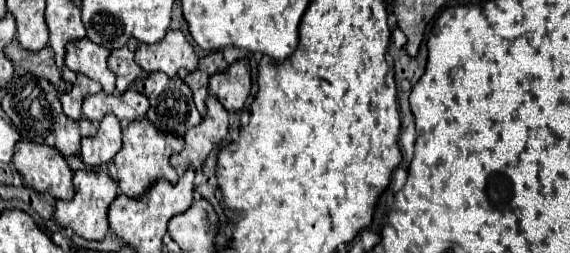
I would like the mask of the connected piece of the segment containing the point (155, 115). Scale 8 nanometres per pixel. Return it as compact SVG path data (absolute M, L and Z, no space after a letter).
M154 72L150 74L146 80L138 80L136 82L136 88L148 98L150 102L150 110L148 110L148 120L158 128L162 130L164 134L170 134L170 136L176 136L178 140L184 138L186 130L200 124L200 112L196 110L194 102L192 102L192 90L184 84L184 80L180 80L178 76L170 78L166 76L164 72Z

